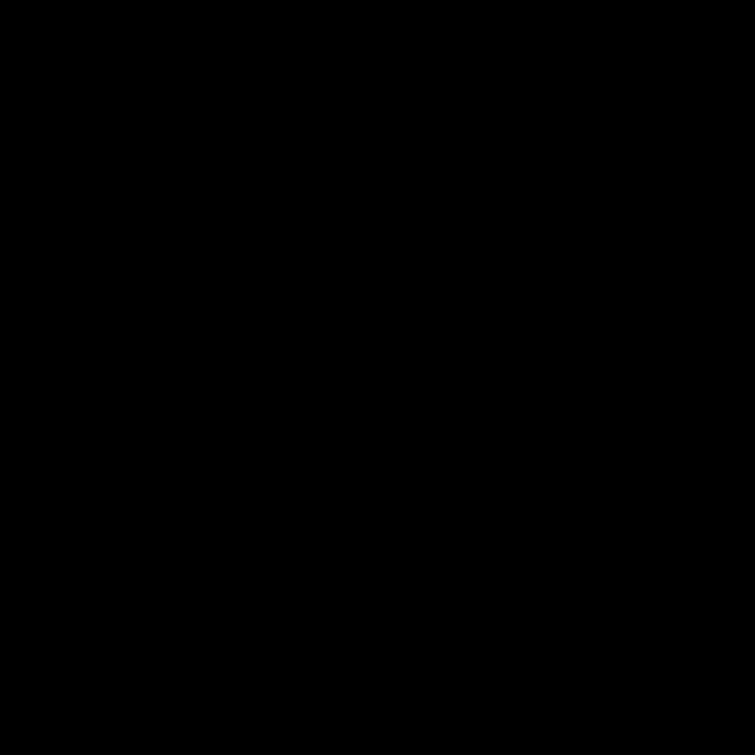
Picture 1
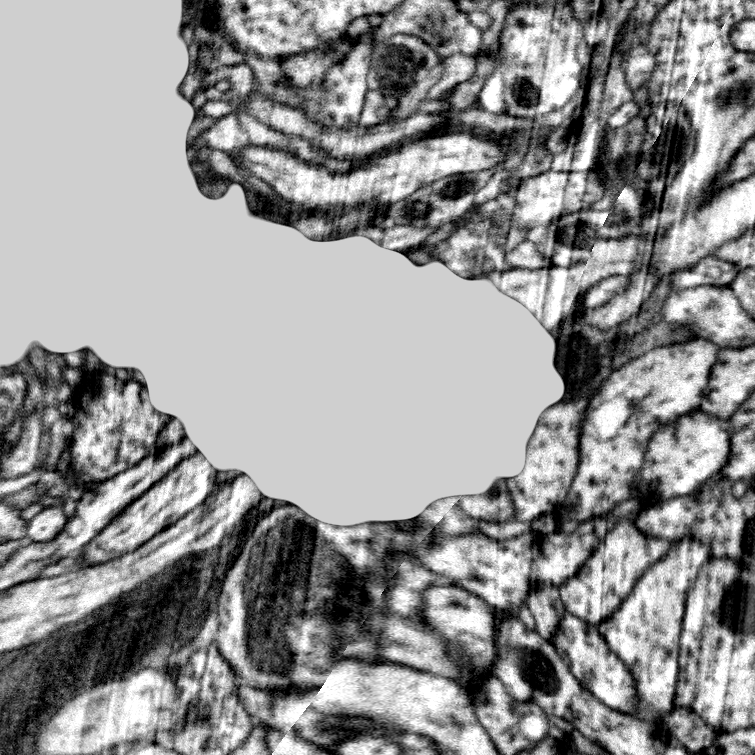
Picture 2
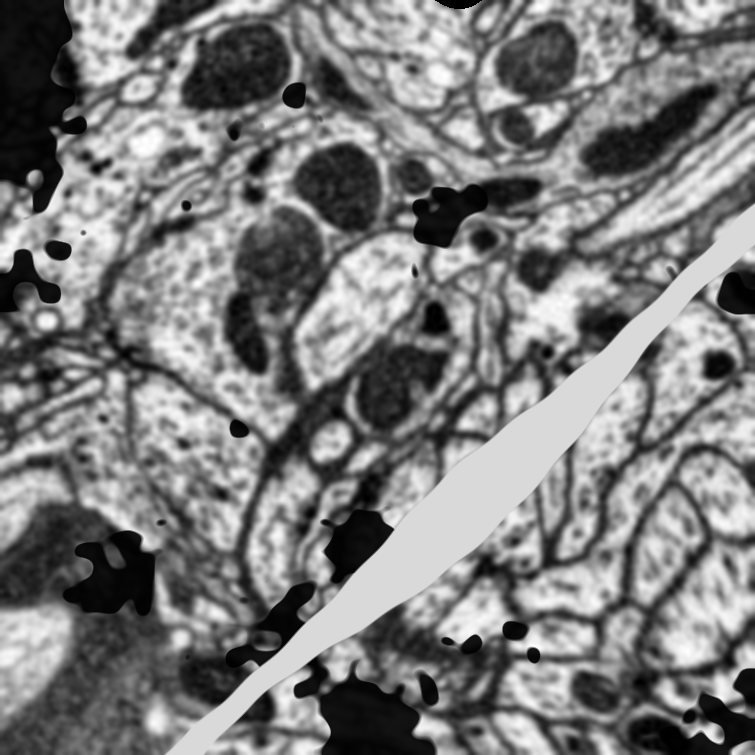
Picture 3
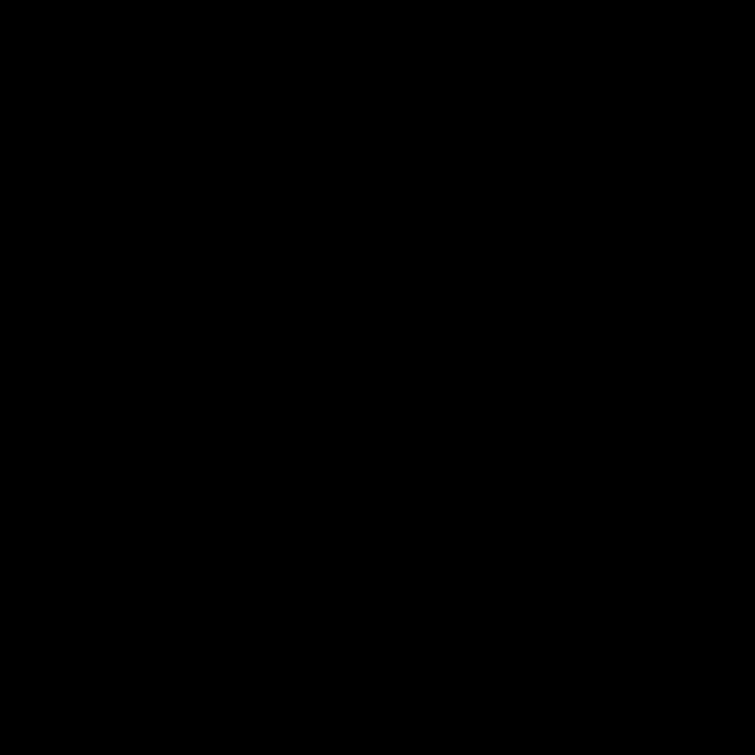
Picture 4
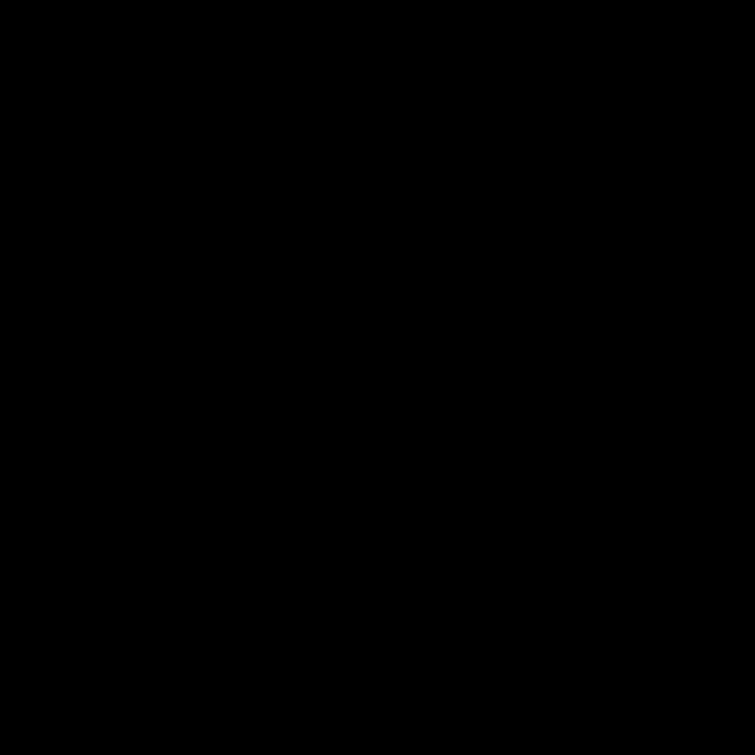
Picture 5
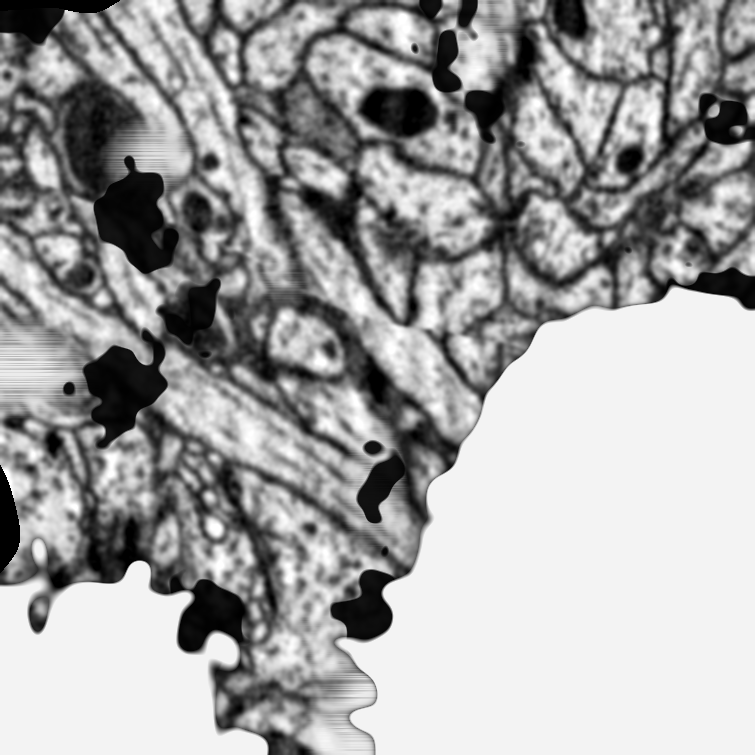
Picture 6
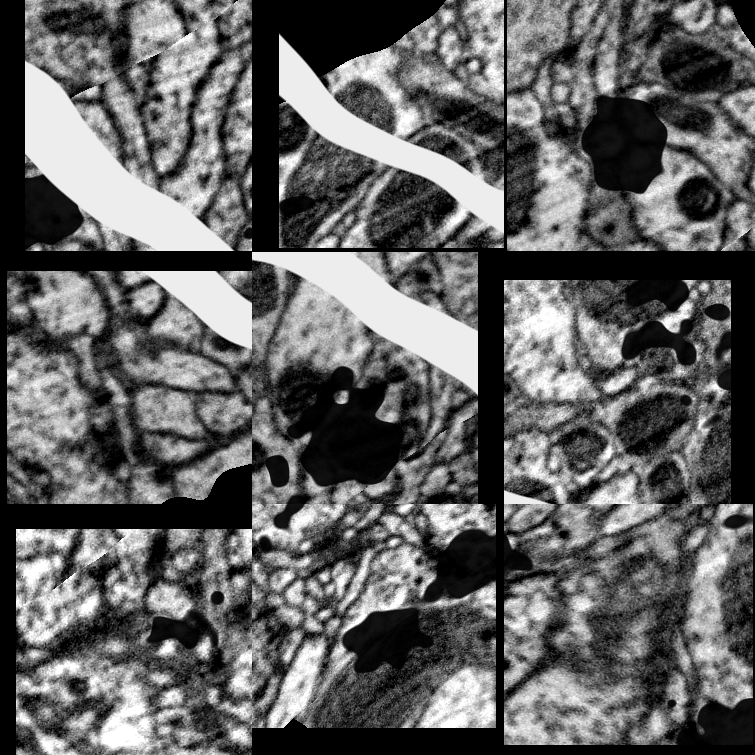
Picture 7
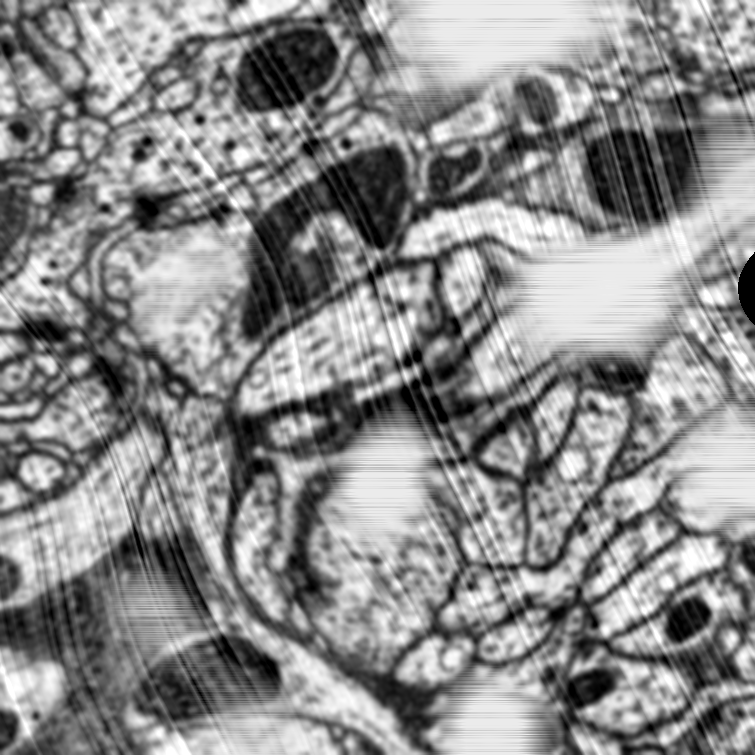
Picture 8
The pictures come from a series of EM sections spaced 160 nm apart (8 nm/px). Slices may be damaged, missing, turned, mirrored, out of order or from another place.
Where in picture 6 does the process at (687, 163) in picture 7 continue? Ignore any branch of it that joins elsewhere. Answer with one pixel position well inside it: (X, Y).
(397, 102)

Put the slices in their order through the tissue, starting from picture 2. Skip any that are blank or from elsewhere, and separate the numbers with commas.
2, 6, 8, 3, 7

